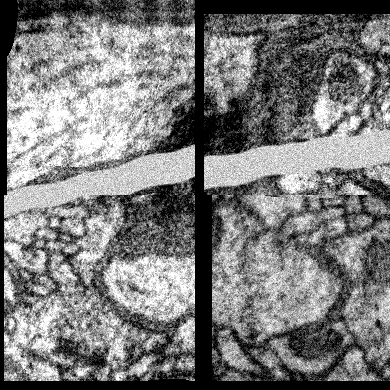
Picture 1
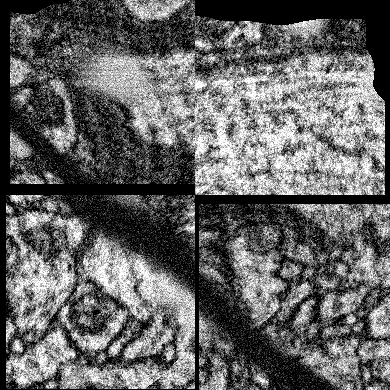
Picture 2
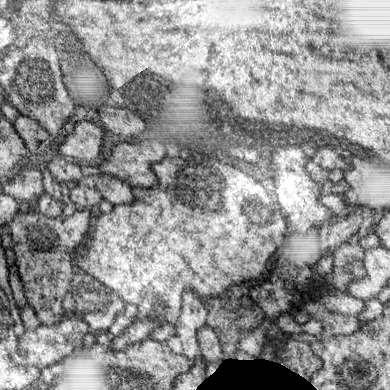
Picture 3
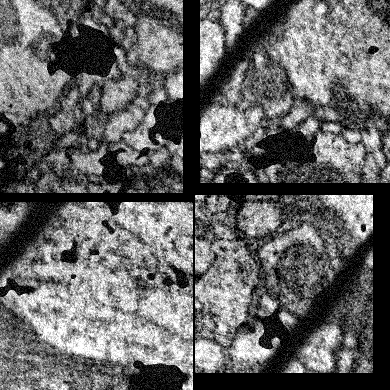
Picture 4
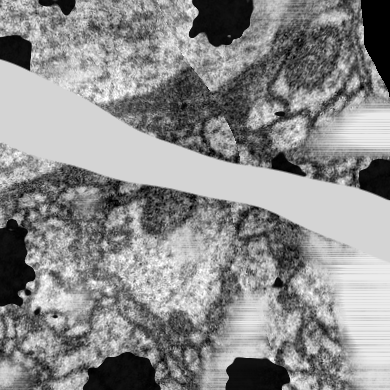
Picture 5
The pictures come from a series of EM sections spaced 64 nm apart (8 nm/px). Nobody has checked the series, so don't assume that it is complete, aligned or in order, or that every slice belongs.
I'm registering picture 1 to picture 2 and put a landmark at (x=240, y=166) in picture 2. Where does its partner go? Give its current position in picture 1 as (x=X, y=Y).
(x=147, y=112)

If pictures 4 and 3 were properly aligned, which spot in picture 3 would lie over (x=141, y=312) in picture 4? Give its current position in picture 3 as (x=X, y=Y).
(x=315, y=76)

